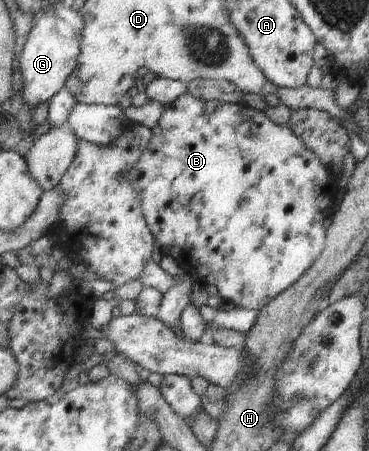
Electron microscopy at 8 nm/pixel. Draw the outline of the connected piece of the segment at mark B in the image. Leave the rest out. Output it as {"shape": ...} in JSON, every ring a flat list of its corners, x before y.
{"shape":[[189,91,183,93,177,100,174,100,171,104,166,105,164,111,161,114,161,117,158,123,151,129,153,136,151,137,149,146,146,148,146,151,143,152,142,157,136,162,136,165,129,167,126,170,125,178,132,183,136,184,136,193,140,196,141,206,143,214,145,215,145,220,155,236,155,240,157,240,157,244,163,248,163,252,169,252,169,254,173,254,173,258,177,258,187,270,185,272,189,272,189,274,193,274,199,282,202,282,204,285,213,284,217,289,218,296,224,300,224,302,231,302,233,306,239,307,242,309,251,309,258,311,260,308,266,306,267,303,270,302,271,299,274,299,280,292,283,292,286,288,289,288,306,270,311,266,311,263,315,260,315,257,323,250,323,241,324,241,324,232,322,222,326,216,329,216,334,212,334,209,337,206,336,195,339,193,339,188,337,186,337,182,339,181,339,176,333,175,332,171,327,167,325,168,319,160,315,158,315,155,308,151,303,143,289,130,289,127,286,125,278,125,277,123,273,123,270,119,268,120,267,116,263,111,258,111,257,109,253,109,251,107,247,107,243,102,241,103,222,103,218,100,206,101,201,100,199,97,192,95]]}

